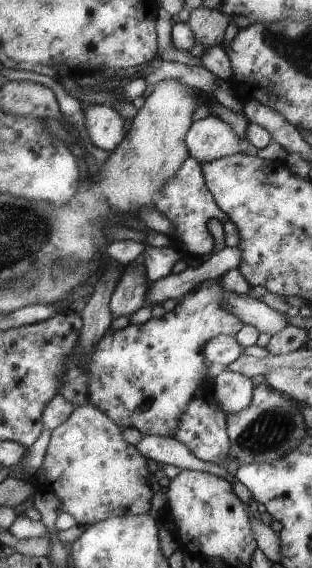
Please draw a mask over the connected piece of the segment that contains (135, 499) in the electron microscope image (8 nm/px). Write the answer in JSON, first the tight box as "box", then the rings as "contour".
{"box":[40,403,151,526],"contour":[[[83,403],[74,410],[72,415],[59,425],[57,428],[52,430],[50,441],[48,442],[46,453],[44,455],[44,461],[42,466],[45,469],[44,472],[44,482],[40,484],[42,490],[47,490],[53,492],[57,498],[60,500],[60,508],[63,512],[69,512],[79,525],[89,526],[98,523],[99,521],[104,521],[109,517],[116,516],[133,516],[133,515],[144,515],[151,510],[151,488],[149,488],[149,470],[147,470],[147,461],[141,452],[137,448],[131,448],[129,443],[125,440],[122,435],[122,427],[120,427],[113,419],[105,415],[102,410],[99,410],[95,405],[89,403]]]}

